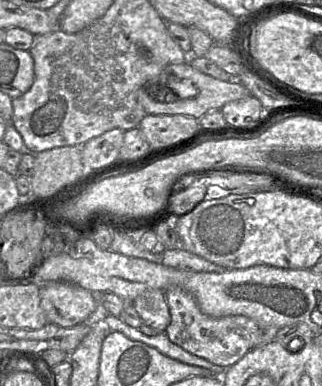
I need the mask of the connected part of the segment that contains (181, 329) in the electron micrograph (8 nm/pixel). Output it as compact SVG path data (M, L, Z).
M180 287L165 290L171 321L165 330L169 340L200 358L222 367L231 367L255 347L259 325L243 315L214 318L204 314L195 298Z

